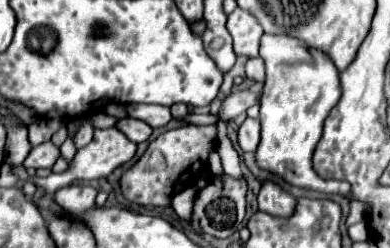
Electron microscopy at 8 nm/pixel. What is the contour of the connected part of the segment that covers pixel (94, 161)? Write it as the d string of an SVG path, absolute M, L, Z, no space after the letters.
M111 127L111 129L95 129L93 141L91 141L89 145L77 149L77 153L75 153L73 161L69 163L67 171L63 171L63 173L51 173L51 175L45 177L45 179L33 177L31 181L37 183L39 187L43 187L47 193L55 193L57 189L65 187L65 185L69 185L69 183L75 183L75 181L107 179L117 167L121 167L121 165L125 165L127 161L131 161L133 155L135 155L135 151L137 151L137 145L135 145L133 141L127 141L127 137L125 137L119 129L115 129L115 127Z

